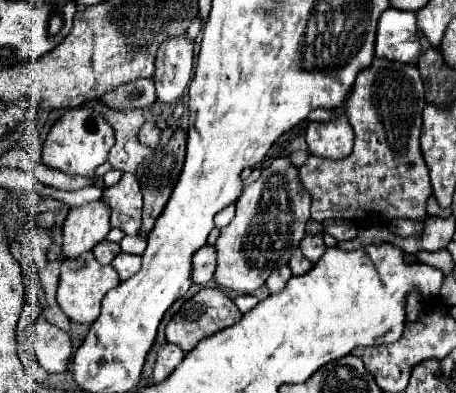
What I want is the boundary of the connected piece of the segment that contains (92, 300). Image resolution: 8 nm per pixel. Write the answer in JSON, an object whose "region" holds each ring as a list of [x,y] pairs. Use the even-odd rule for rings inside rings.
{"region":[[[83,252],[77,258],[63,258],[59,286],[57,286],[57,304],[59,308],[79,324],[91,324],[101,312],[103,296],[119,284],[119,276],[113,266],[103,266],[95,260],[93,252]]]}

